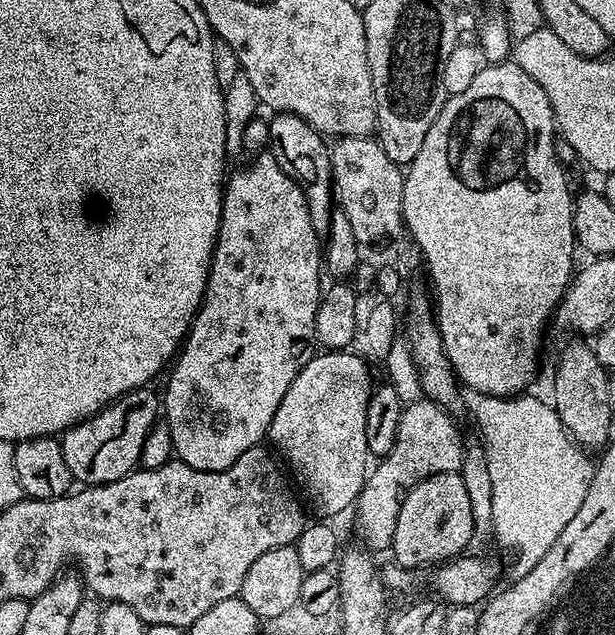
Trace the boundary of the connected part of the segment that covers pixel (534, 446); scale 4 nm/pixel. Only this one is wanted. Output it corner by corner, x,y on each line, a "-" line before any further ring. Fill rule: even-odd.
465,389
462,394
462,406
470,413
476,414
476,426
480,429
484,455
490,468
490,485
494,488
492,503
491,533
508,550
517,550
516,563
513,564
513,575
519,576
530,572
542,556
562,536
562,528
570,524
574,512
582,508
582,500
588,491
588,481
592,478
593,459
588,459
583,449
575,445
568,433
560,424
555,405
539,402
529,396
510,398
492,398
477,390

